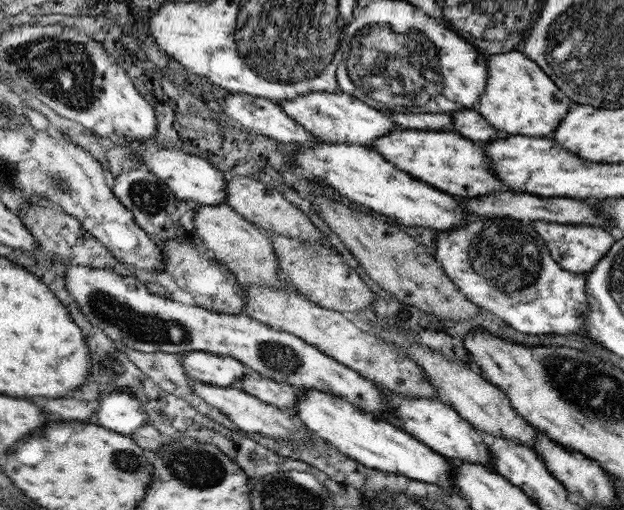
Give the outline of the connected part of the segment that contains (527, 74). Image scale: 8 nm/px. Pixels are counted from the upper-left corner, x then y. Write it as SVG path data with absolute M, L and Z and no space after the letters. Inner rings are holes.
M512 51L504 55L490 55L488 85L478 99L476 111L496 129L506 135L546 137L552 133L568 113L568 97L552 83L552 79L526 55Z

